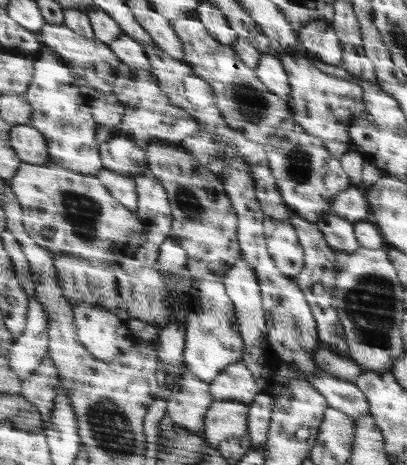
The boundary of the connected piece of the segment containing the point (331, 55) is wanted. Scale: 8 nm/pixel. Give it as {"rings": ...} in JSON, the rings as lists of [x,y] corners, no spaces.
{"rings":[[[320,19],[307,23],[299,30],[299,40],[299,47],[313,52],[319,60],[331,64],[342,62],[345,53],[330,21]]]}

